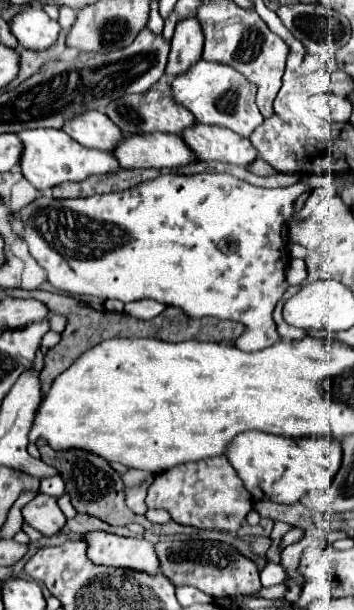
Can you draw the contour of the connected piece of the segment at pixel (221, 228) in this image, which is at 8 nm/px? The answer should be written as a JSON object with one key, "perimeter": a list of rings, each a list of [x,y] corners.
{"perimeter":[[[166,173],[158,175],[156,179],[150,179],[146,183],[134,185],[126,191],[120,193],[108,193],[108,195],[92,195],[86,199],[54,199],[40,195],[32,203],[24,205],[16,215],[24,223],[22,239],[28,243],[32,257],[38,261],[38,265],[46,271],[46,279],[52,287],[56,287],[60,293],[68,295],[90,295],[90,297],[100,297],[100,299],[118,299],[122,303],[128,301],[138,301],[138,299],[156,299],[164,305],[174,305],[180,307],[182,311],[188,313],[188,317],[216,317],[216,319],[230,319],[238,321],[244,325],[244,333],[236,339],[236,347],[242,351],[260,351],[266,349],[274,343],[278,343],[282,337],[276,333],[276,325],[272,319],[272,311],[280,297],[284,295],[288,283],[284,277],[284,269],[288,263],[288,251],[286,251],[286,241],[284,241],[284,223],[286,219],[292,217],[294,213],[294,201],[316,187],[318,181],[308,181],[300,179],[298,183],[284,187],[284,189],[264,189],[256,187],[250,183],[244,183],[232,175],[224,173],[198,173],[198,175],[178,175],[178,173]]]}

